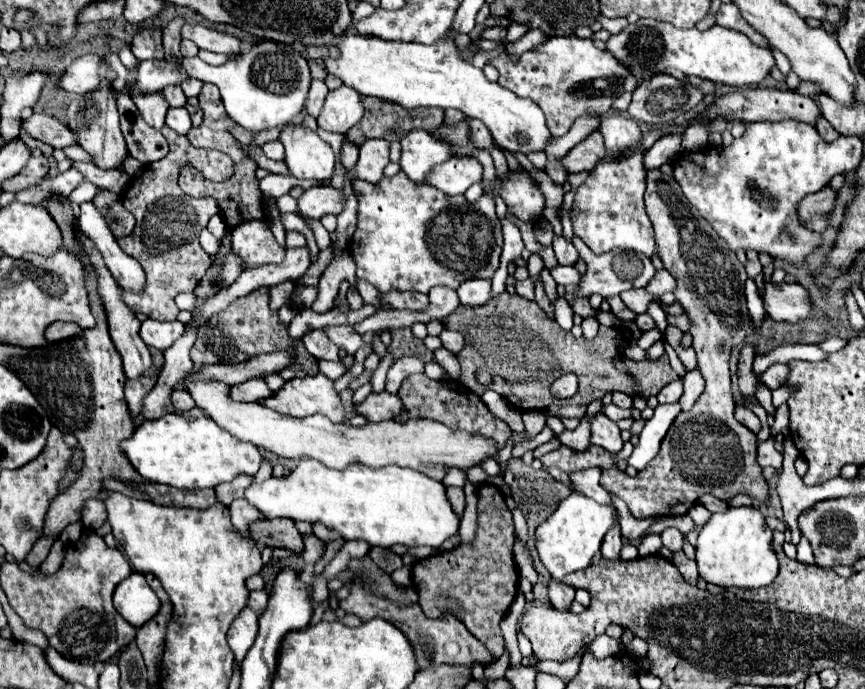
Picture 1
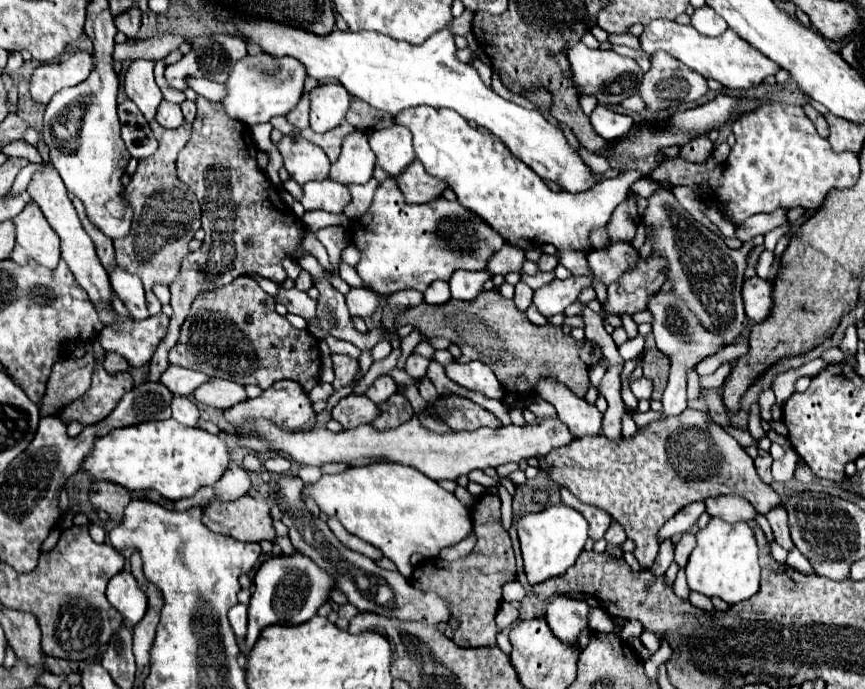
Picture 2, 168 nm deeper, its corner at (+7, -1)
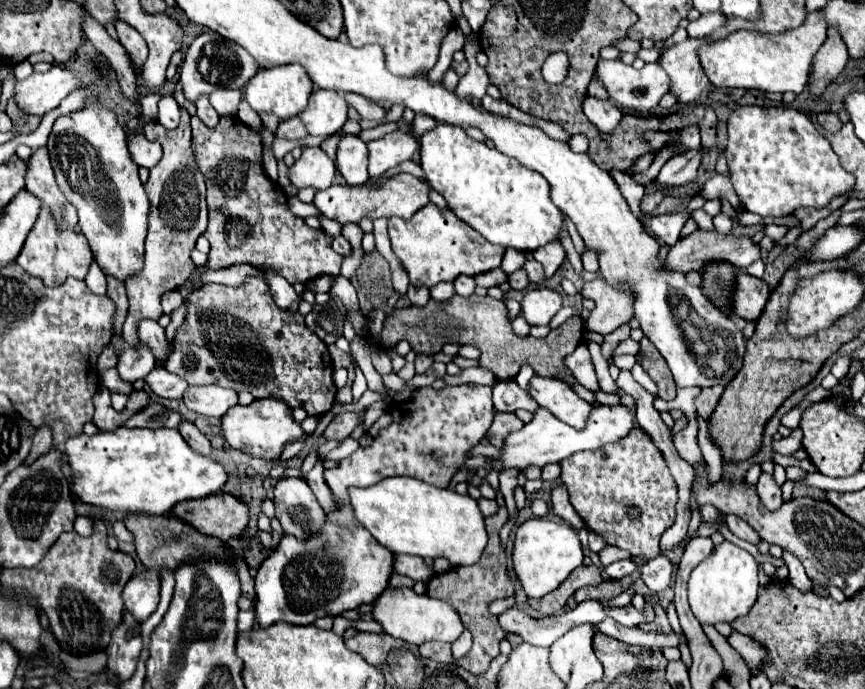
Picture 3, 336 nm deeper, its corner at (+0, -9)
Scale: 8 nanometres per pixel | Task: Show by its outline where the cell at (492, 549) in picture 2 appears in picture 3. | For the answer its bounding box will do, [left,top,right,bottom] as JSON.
[426,505,514,673]

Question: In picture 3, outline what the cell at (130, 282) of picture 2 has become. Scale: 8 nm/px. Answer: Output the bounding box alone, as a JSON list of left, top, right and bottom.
[138,319,168,361]

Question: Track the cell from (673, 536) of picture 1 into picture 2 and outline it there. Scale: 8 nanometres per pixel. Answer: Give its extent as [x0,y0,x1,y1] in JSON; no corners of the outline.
[675,533,697,569]

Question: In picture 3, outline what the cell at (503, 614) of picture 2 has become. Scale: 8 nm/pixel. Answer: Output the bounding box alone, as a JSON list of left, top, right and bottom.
[600,589,636,608]

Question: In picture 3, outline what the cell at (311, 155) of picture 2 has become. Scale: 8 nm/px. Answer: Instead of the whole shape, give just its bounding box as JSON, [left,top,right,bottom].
[290,147,334,189]

